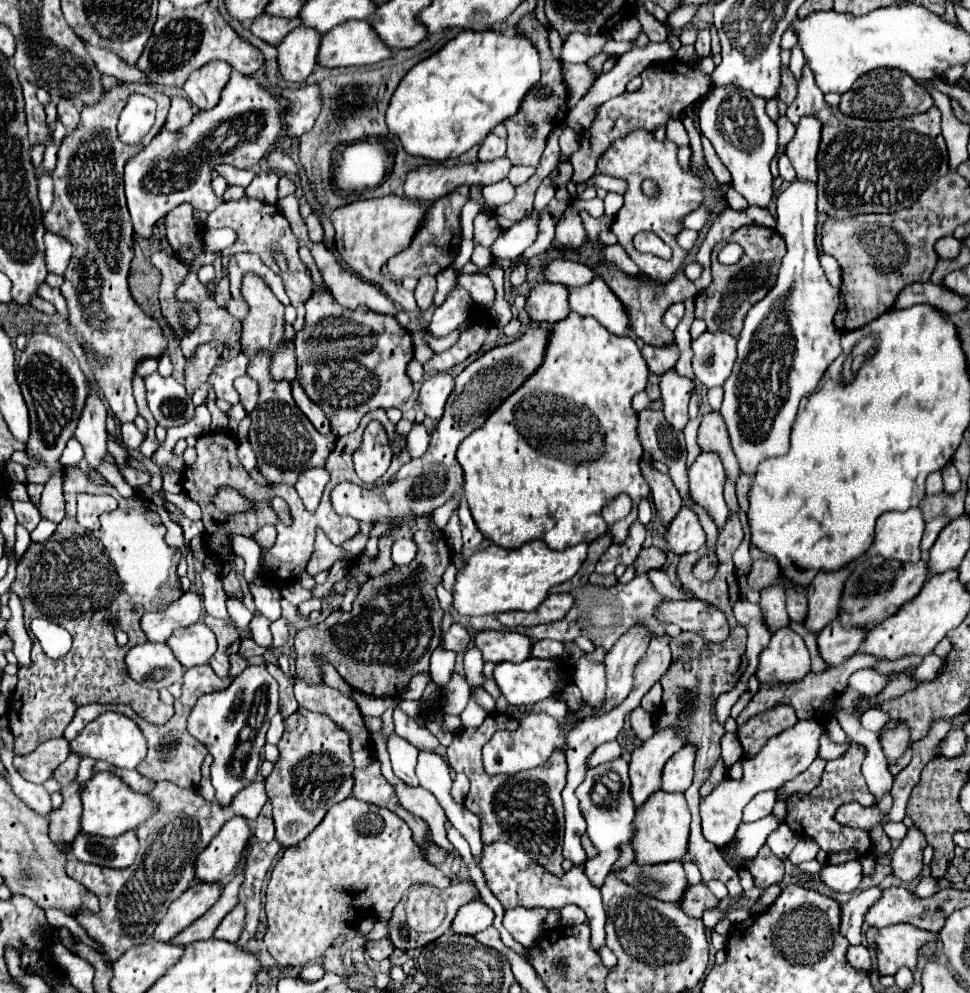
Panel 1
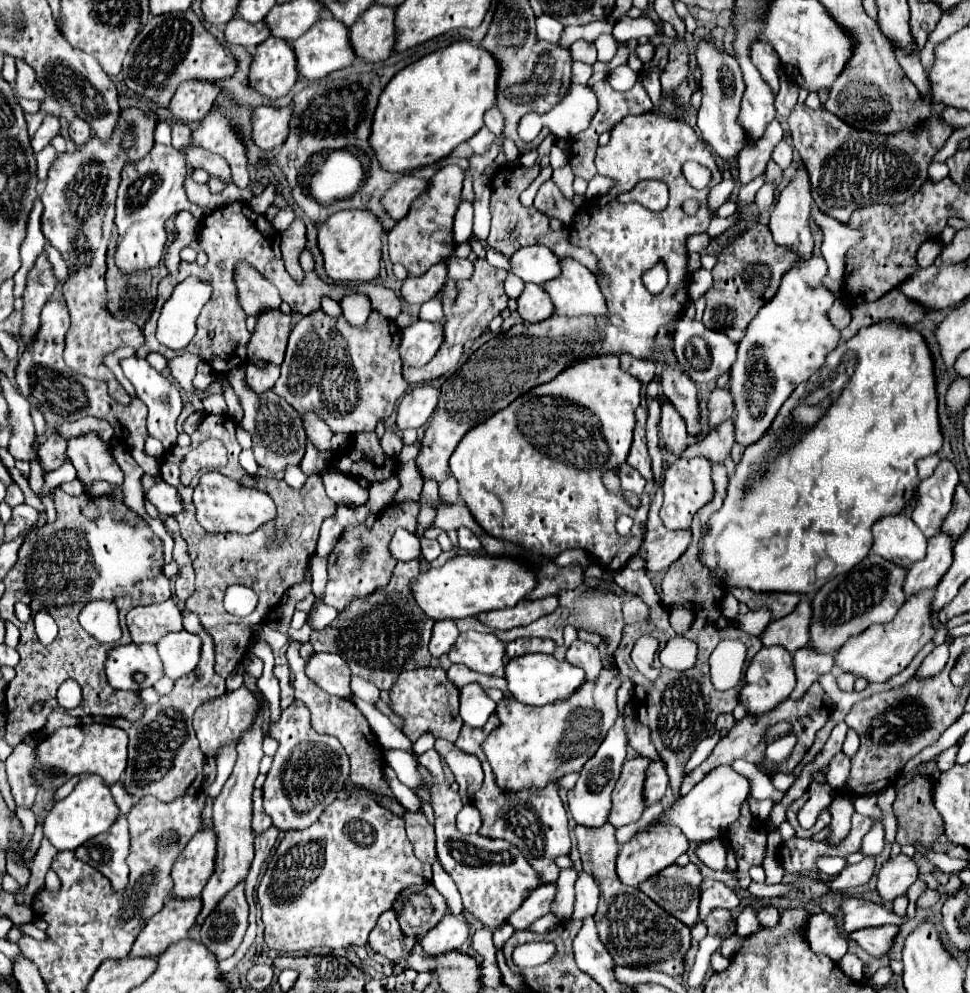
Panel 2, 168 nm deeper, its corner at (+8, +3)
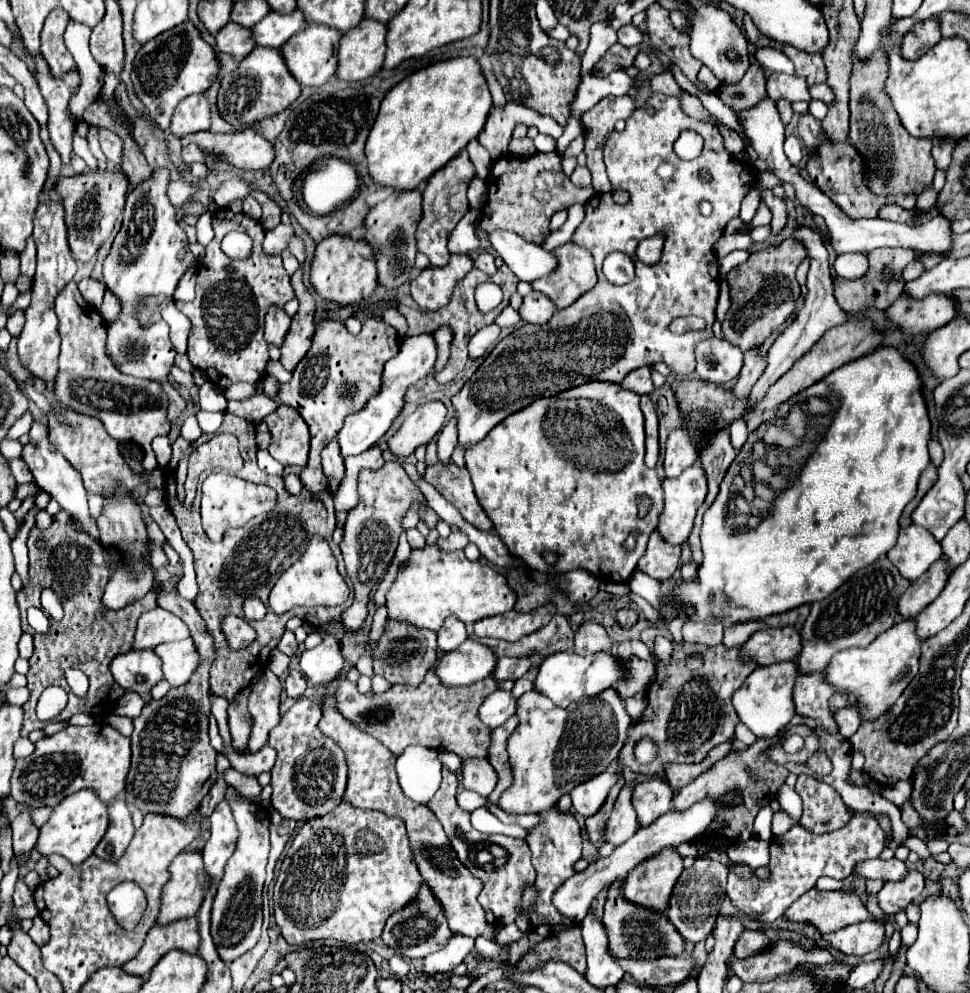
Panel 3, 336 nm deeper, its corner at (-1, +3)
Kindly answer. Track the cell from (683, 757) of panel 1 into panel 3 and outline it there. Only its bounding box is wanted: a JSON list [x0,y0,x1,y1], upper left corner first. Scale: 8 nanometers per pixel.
[632,777,672,825]

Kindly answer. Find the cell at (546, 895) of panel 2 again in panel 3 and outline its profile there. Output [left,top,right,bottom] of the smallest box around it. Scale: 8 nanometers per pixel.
[552,791,742,923]

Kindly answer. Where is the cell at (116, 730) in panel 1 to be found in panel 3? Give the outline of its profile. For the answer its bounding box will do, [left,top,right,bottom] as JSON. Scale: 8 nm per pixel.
[10,723,130,809]

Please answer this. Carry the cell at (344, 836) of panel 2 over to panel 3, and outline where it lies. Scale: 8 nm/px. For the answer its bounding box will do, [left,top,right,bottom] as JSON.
[274,801,424,945]

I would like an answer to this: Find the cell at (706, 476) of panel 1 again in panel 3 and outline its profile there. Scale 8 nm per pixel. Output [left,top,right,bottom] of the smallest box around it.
[658,461,708,545]

